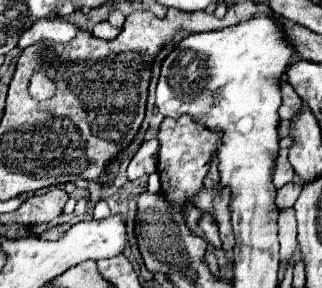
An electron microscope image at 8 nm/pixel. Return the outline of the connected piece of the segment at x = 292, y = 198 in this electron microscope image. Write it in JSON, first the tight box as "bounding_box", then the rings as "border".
{"bounding_box":[276,182,302,210],"border":[[[293,182],[284,185],[282,188],[277,190],[277,195],[276,195],[277,207],[279,207],[280,210],[293,208],[301,191],[302,191],[302,186],[295,184]]]}

